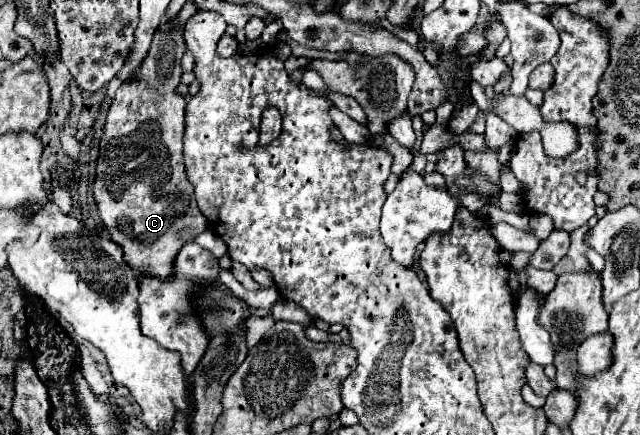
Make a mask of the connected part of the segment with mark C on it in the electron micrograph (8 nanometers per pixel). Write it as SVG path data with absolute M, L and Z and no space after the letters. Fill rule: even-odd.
M178 18L164 20L156 28L148 58L140 64L140 70L136 70L136 78L130 78L118 88L106 118L104 136L100 140L94 198L100 218L110 230L110 238L124 248L124 260L132 266L136 278L138 274L152 274L166 280L172 274L174 256L180 252L180 246L192 242L200 232L208 228L208 220L200 214L196 206L194 186L188 182L182 158L186 100L176 90L184 72L180 64L182 54L186 52L182 32L184 24L180 24Z

